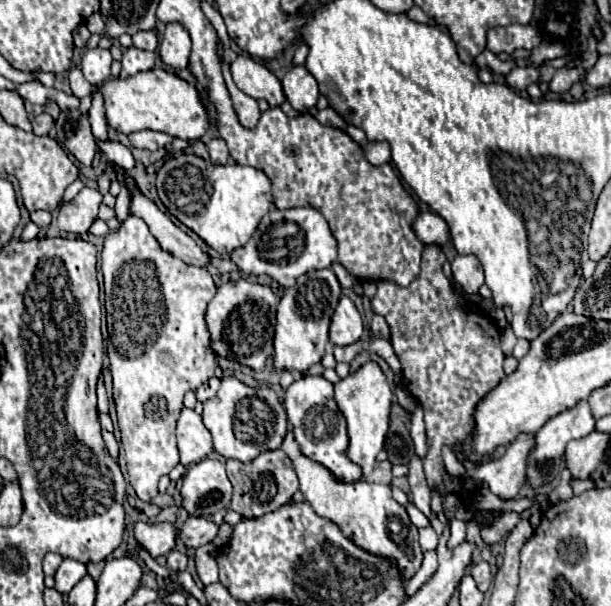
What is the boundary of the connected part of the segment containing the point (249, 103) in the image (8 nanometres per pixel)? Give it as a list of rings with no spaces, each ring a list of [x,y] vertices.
[[[219,49],[219,59],[221,59],[221,69],[223,69],[223,79],[225,79],[225,85],[229,89],[229,95],[231,95],[231,101],[233,101],[233,109],[241,121],[243,127],[247,129],[253,129],[257,123],[259,123],[259,117],[261,117],[261,111],[257,107],[257,101],[249,95],[245,95],[241,89],[237,89],[237,85],[233,83],[231,79],[231,73],[229,73],[229,65],[225,63],[223,59],[223,49]]]

